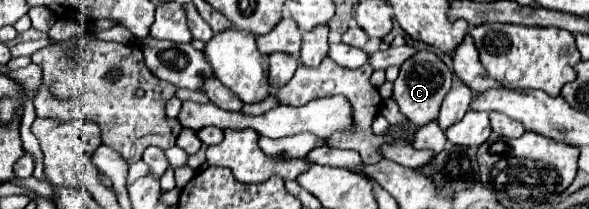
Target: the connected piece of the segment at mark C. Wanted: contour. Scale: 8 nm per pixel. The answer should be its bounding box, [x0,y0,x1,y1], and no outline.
[392,51,452,127]

